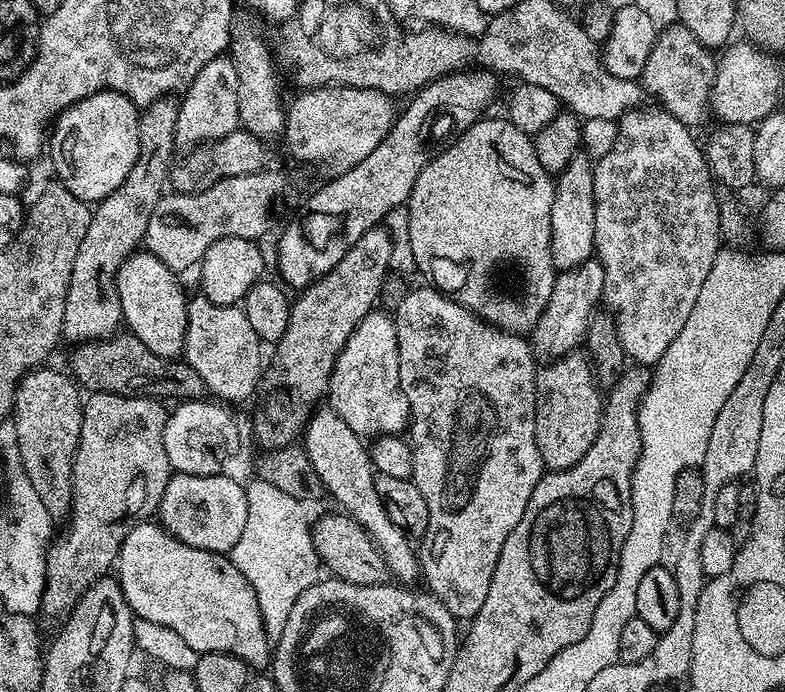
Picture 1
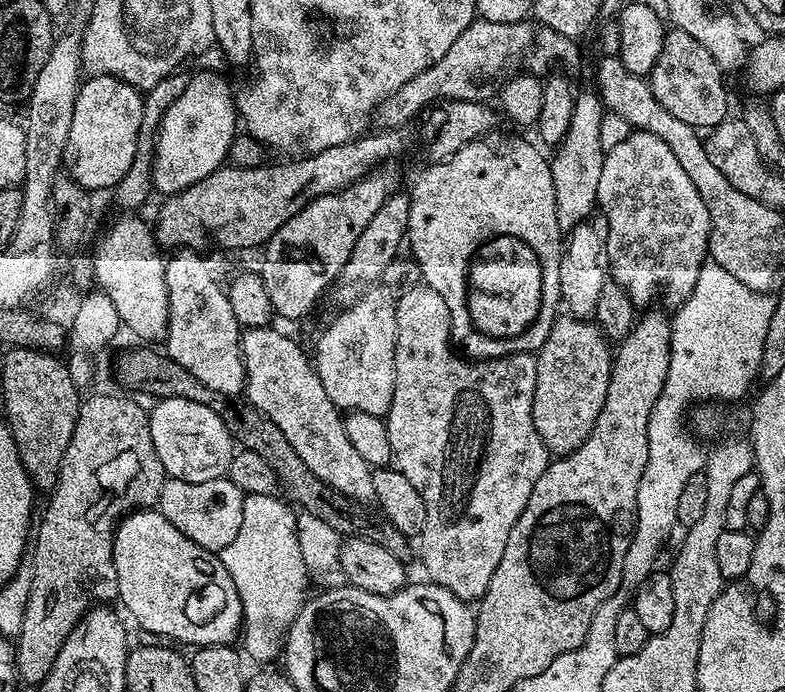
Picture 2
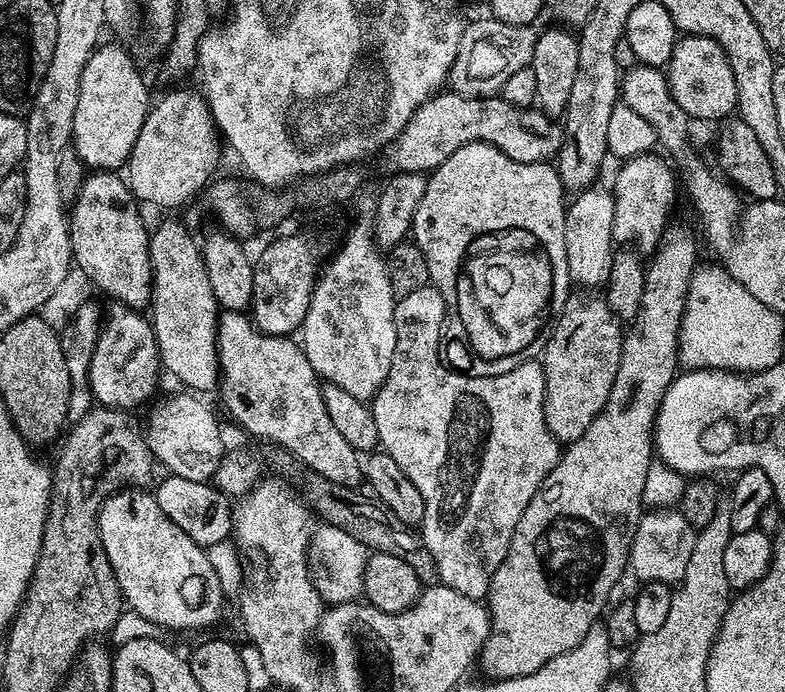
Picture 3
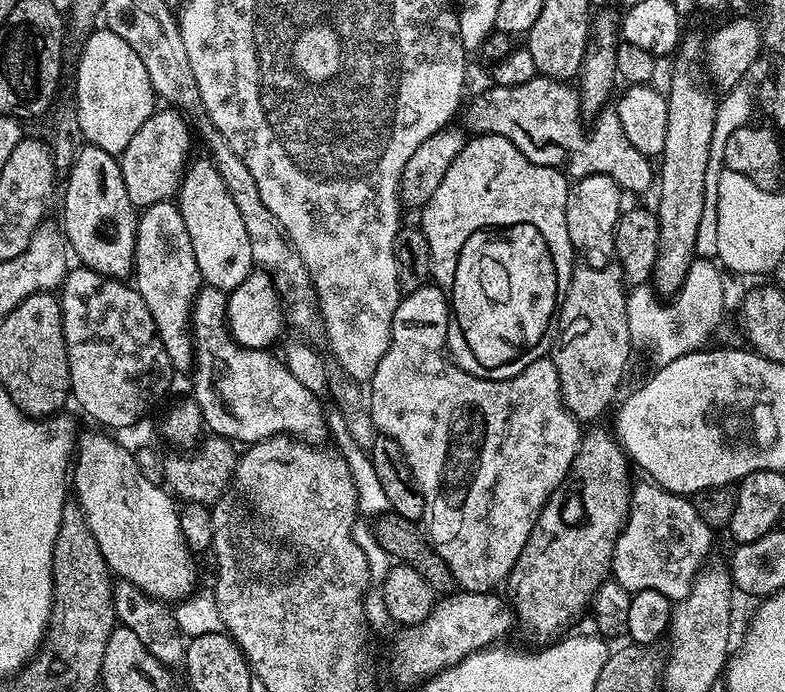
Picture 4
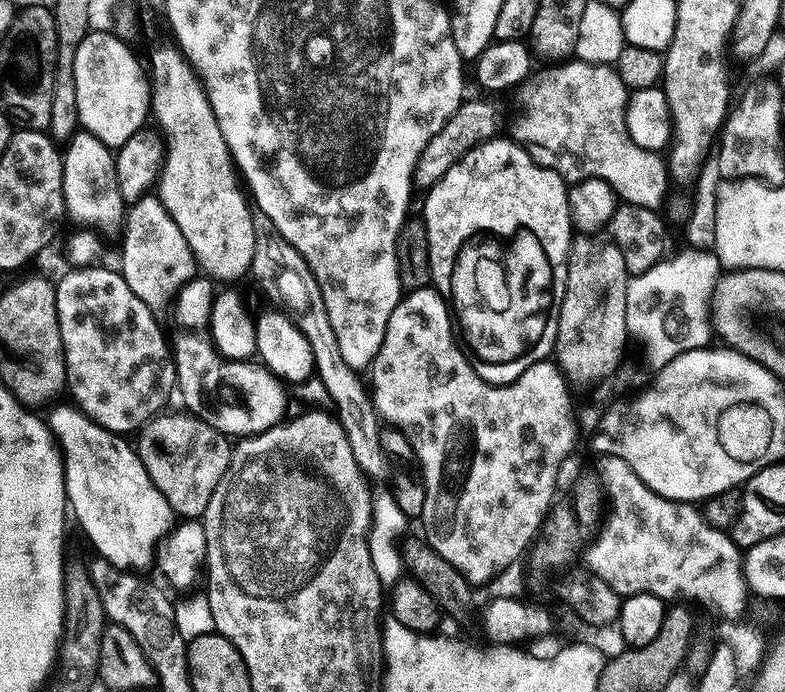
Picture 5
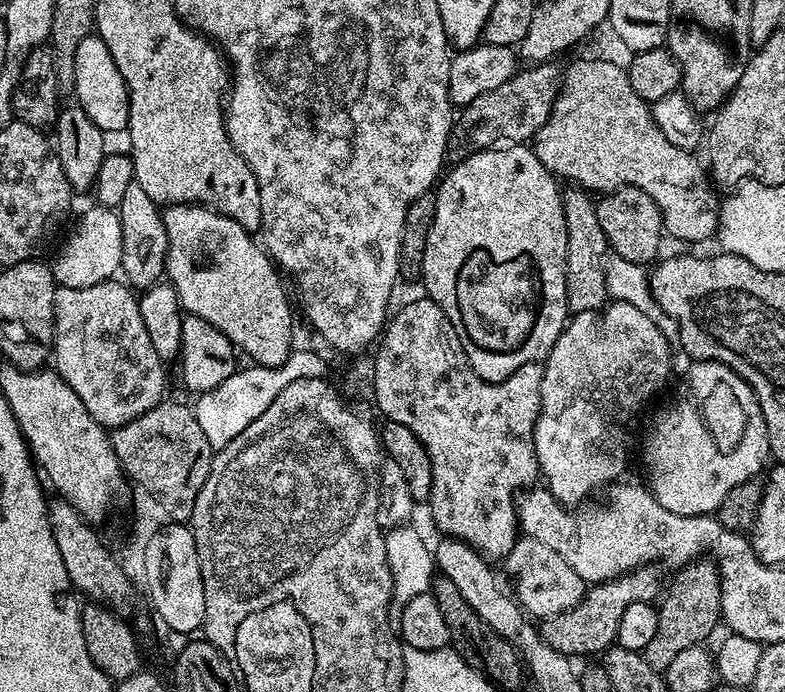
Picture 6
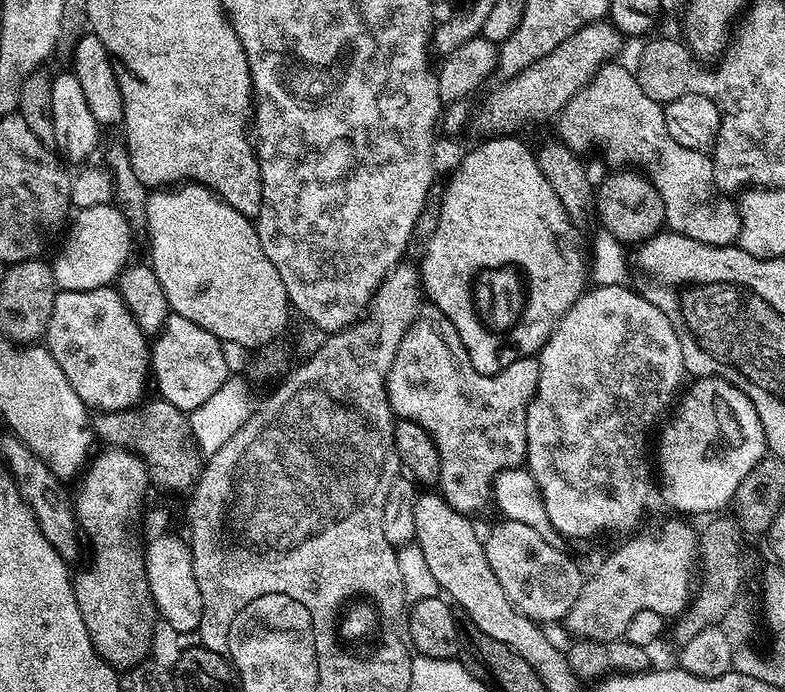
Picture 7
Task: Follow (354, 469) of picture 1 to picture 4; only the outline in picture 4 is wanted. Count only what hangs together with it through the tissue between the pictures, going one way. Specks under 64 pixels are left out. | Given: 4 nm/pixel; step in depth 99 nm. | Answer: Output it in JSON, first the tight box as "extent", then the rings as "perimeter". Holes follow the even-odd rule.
{"extent":[192,285,326,442],"perimeter":[[[203,285],[199,294],[193,301],[192,308],[192,342],[193,352],[200,352],[202,356],[210,356],[214,364],[220,364],[222,360],[228,360],[228,364],[238,364],[234,366],[232,376],[236,376],[242,386],[248,386],[250,382],[258,380],[268,366],[274,366],[278,372],[278,378],[282,382],[282,400],[278,408],[278,416],[274,414],[272,420],[272,435],[266,434],[266,440],[272,436],[291,436],[299,438],[305,442],[320,442],[326,436],[325,409],[320,409],[317,393],[306,390],[294,374],[290,374],[287,364],[279,355],[274,355],[271,351],[263,348],[241,348],[232,339],[232,334],[227,327],[228,298],[227,293],[218,290],[216,287]]]}

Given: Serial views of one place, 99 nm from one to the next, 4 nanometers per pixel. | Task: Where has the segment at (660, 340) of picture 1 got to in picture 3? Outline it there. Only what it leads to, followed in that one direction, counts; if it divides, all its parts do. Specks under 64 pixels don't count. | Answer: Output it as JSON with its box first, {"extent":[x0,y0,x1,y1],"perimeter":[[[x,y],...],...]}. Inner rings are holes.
{"extent":[610,154,678,254],"perimeter":[[[645,154],[632,156],[619,165],[621,168],[616,172],[616,181],[610,184],[614,198],[612,239],[617,245],[631,246],[640,254],[651,254],[669,228],[671,220],[668,219],[676,204],[678,176],[675,171],[672,173],[668,169],[669,161],[664,160],[659,160],[656,154]]]}

